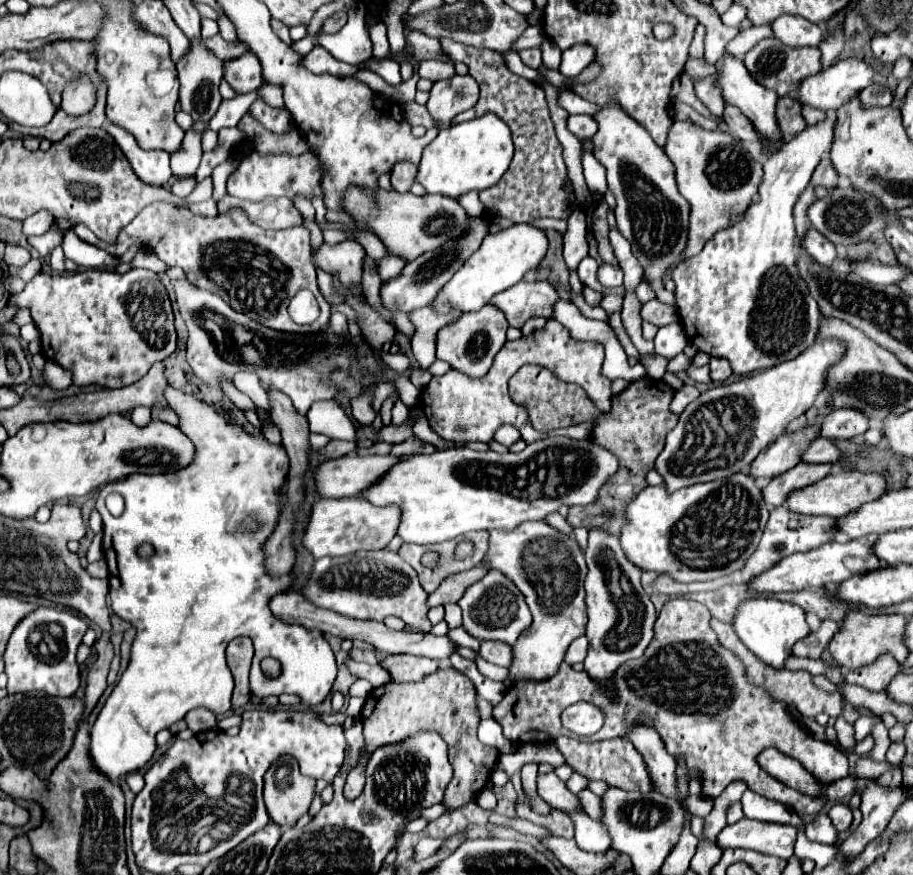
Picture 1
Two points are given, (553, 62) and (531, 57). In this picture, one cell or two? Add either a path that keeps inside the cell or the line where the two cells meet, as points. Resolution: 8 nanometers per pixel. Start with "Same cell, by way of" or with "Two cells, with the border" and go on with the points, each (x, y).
Two cells, with the border (540, 48), (542, 52), (543, 66)

